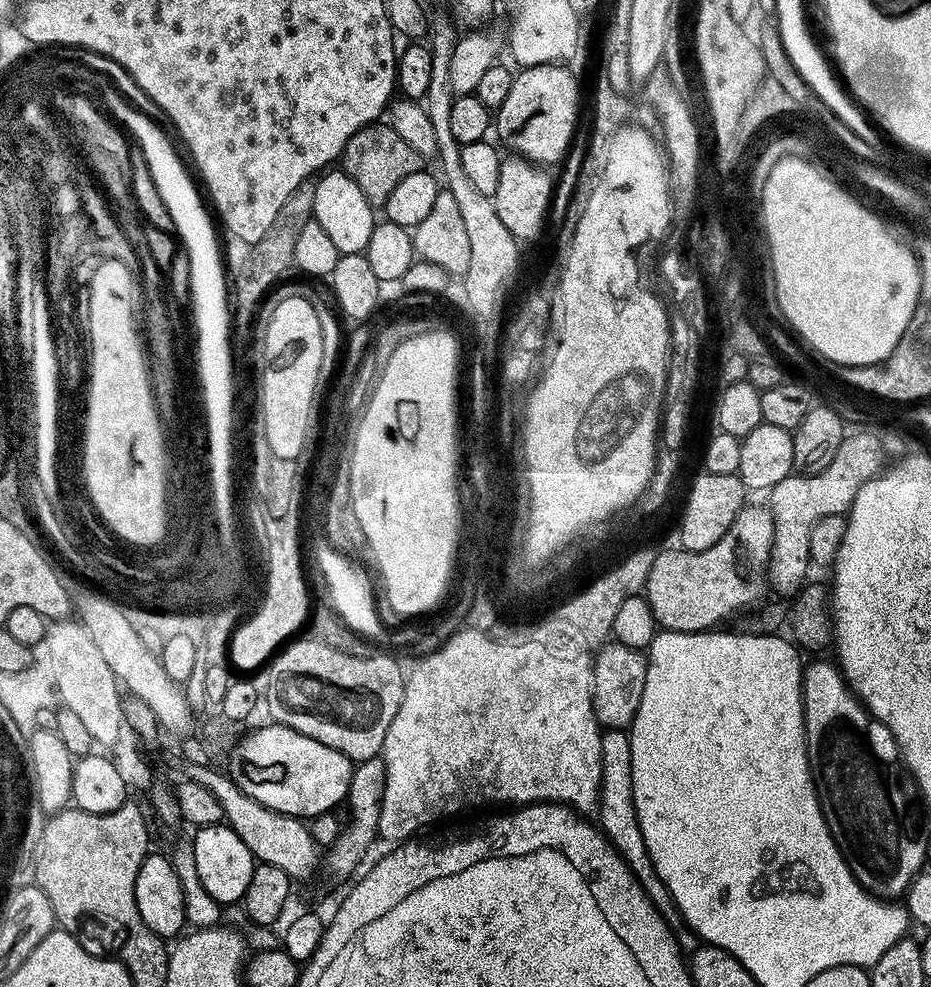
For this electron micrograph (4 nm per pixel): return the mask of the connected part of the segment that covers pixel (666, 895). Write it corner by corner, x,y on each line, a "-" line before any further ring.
624,730
605,735
602,739
602,766
600,778
600,812
599,827
608,840
615,845
621,857
630,866
630,870
646,890
650,902
662,914
662,918
676,935
676,943
685,953
691,954
701,947
702,941
693,928
688,927
683,914
678,910
670,890
666,890
666,882
658,878
658,870
654,870
654,862
650,862
650,850
646,850
646,838
642,838
642,826
638,822
638,814
634,806
634,774
632,773
632,742
629,733

